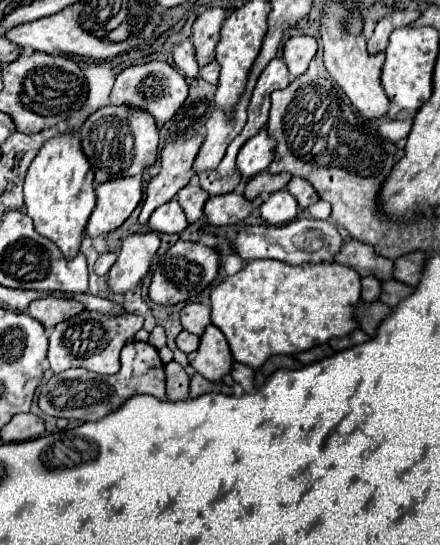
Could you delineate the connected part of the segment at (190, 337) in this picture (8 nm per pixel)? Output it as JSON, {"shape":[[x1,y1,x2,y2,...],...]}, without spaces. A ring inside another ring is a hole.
{"shape":[[182,330,182,332,176,336,176,346,178,346,182,352,186,352,186,354,194,352,194,350,198,348,198,342,200,342,200,338,194,336,194,334,190,334,190,332,186,332,186,330]]}

